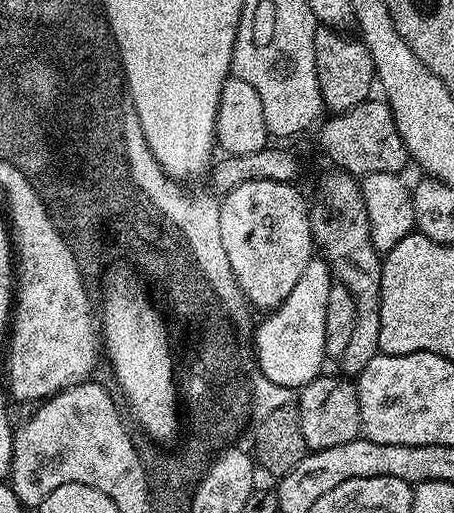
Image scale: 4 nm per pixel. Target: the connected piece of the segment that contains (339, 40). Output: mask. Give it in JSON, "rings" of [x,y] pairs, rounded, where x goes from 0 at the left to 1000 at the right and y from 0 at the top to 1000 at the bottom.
{"rings":[[[696,49],[689,78],[694,131],[698,133],[698,164],[711,189],[714,209],[738,222],[758,222],[769,211],[811,197],[819,189],[817,168],[828,166],[822,109],[813,109],[813,94],[789,72],[762,74],[736,51]]]}

